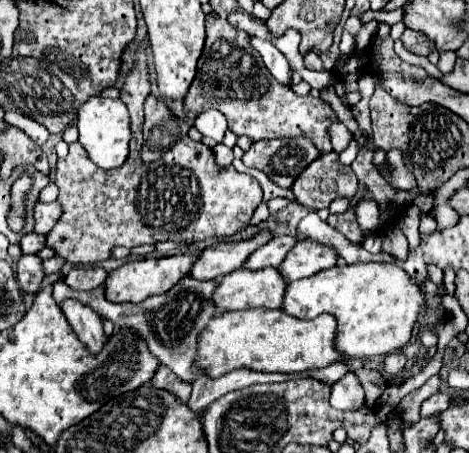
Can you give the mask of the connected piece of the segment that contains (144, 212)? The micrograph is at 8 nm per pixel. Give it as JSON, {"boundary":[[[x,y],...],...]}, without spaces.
{"boundary":[[[142,43],[140,45],[140,49],[136,51],[136,57],[134,57],[134,67],[128,71],[128,75],[126,75],[126,81],[124,81],[124,85],[122,85],[122,89],[120,89],[120,99],[126,103],[126,107],[128,107],[128,111],[130,111],[130,117],[132,117],[132,141],[130,141],[130,155],[128,155],[128,159],[126,159],[126,163],[122,165],[122,169],[114,169],[114,171],[102,171],[100,167],[96,167],[94,163],[90,163],[90,159],[88,159],[88,155],[86,155],[86,151],[80,147],[80,143],[70,143],[70,153],[68,153],[68,157],[66,159],[58,159],[58,167],[62,167],[62,171],[56,171],[56,185],[60,187],[60,195],[58,195],[58,203],[62,205],[62,209],[64,209],[64,215],[62,215],[62,219],[54,225],[54,229],[48,233],[48,247],[52,247],[52,249],[56,249],[56,255],[60,255],[60,257],[64,257],[68,263],[72,263],[74,267],[78,267],[78,265],[96,265],[96,263],[102,263],[102,261],[108,261],[110,257],[112,257],[112,249],[114,247],[118,247],[118,245],[122,245],[122,247],[128,247],[128,249],[132,249],[132,247],[138,247],[138,245],[142,245],[142,243],[158,243],[158,241],[202,241],[202,239],[210,239],[210,237],[230,237],[230,235],[234,235],[240,227],[244,227],[250,219],[252,219],[252,213],[256,211],[256,207],[260,205],[260,201],[262,201],[262,189],[260,189],[260,185],[258,185],[258,181],[256,179],[252,179],[250,175],[242,175],[242,173],[238,173],[234,167],[230,167],[230,169],[218,169],[216,167],[216,163],[214,163],[214,157],[212,157],[212,151],[204,145],[204,143],[200,143],[200,141],[192,141],[190,137],[184,137],[184,139],[180,139],[164,157],[160,157],[158,161],[152,161],[152,163],[142,163],[141,159],[141,149],[143,145],[143,133],[142,127],[144,123],[144,101],[146,101],[146,97],[148,97],[148,93],[150,93],[150,75],[148,75],[148,43]]]}

